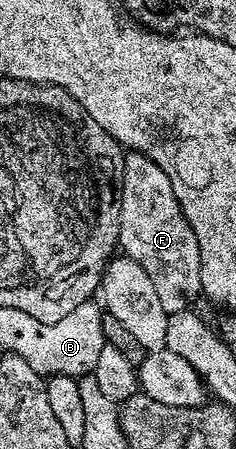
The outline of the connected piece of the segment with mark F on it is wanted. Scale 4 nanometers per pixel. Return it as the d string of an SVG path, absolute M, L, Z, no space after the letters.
M135 151L127 152L118 196L120 203L117 203L116 210L121 252L134 259L146 271L163 309L169 315L187 310L203 292L201 249L194 229L182 213L170 177L148 156Z

